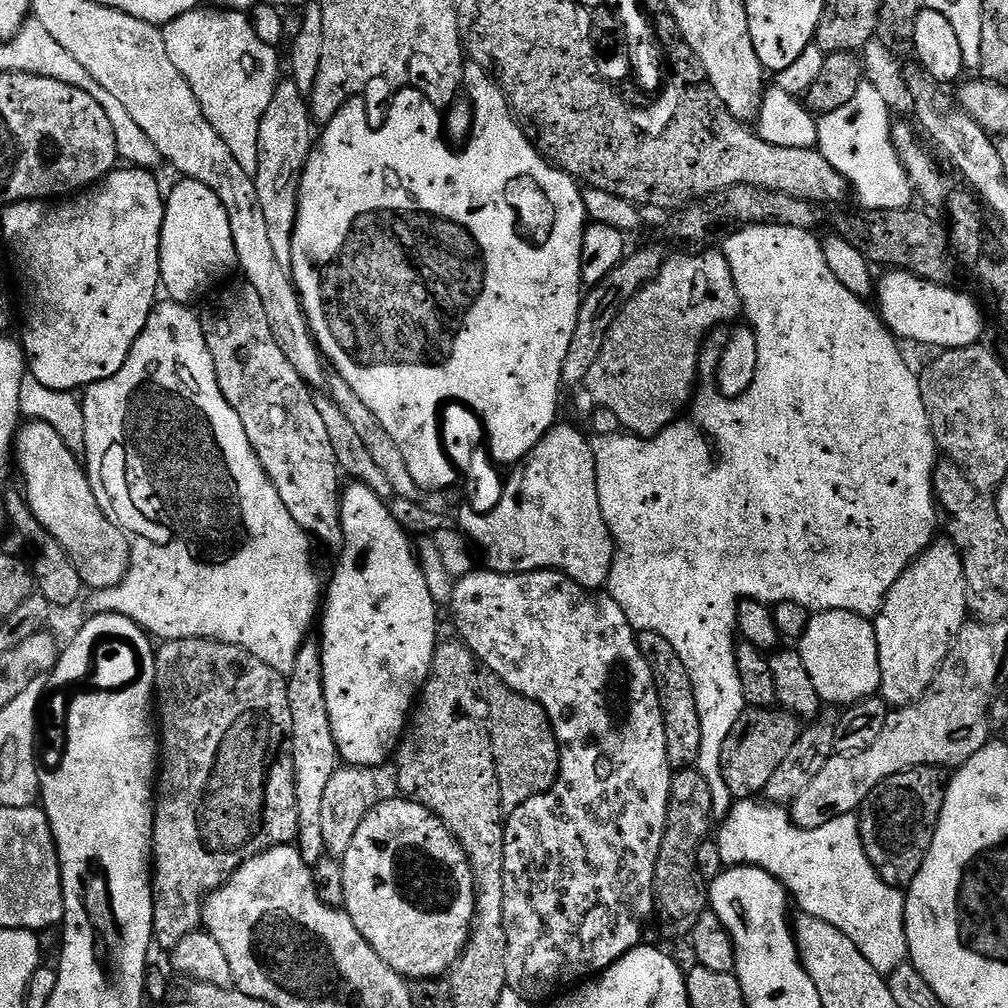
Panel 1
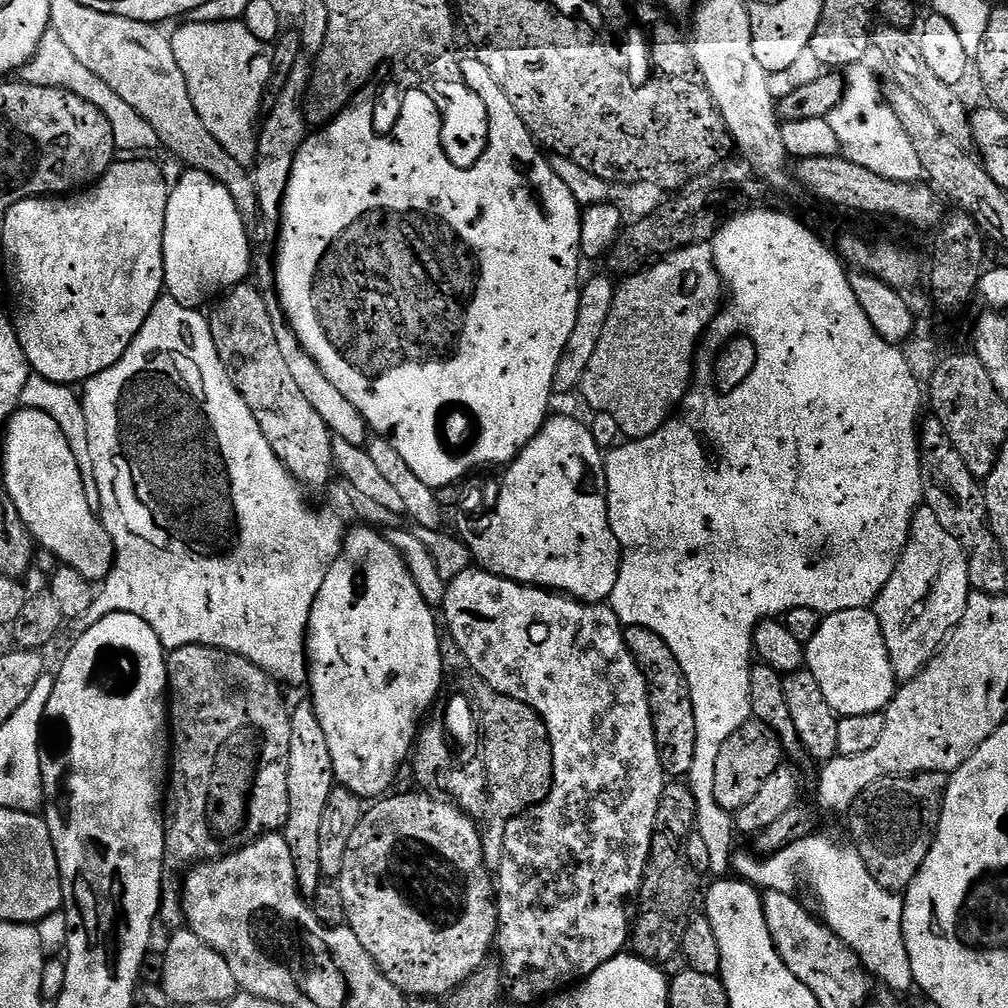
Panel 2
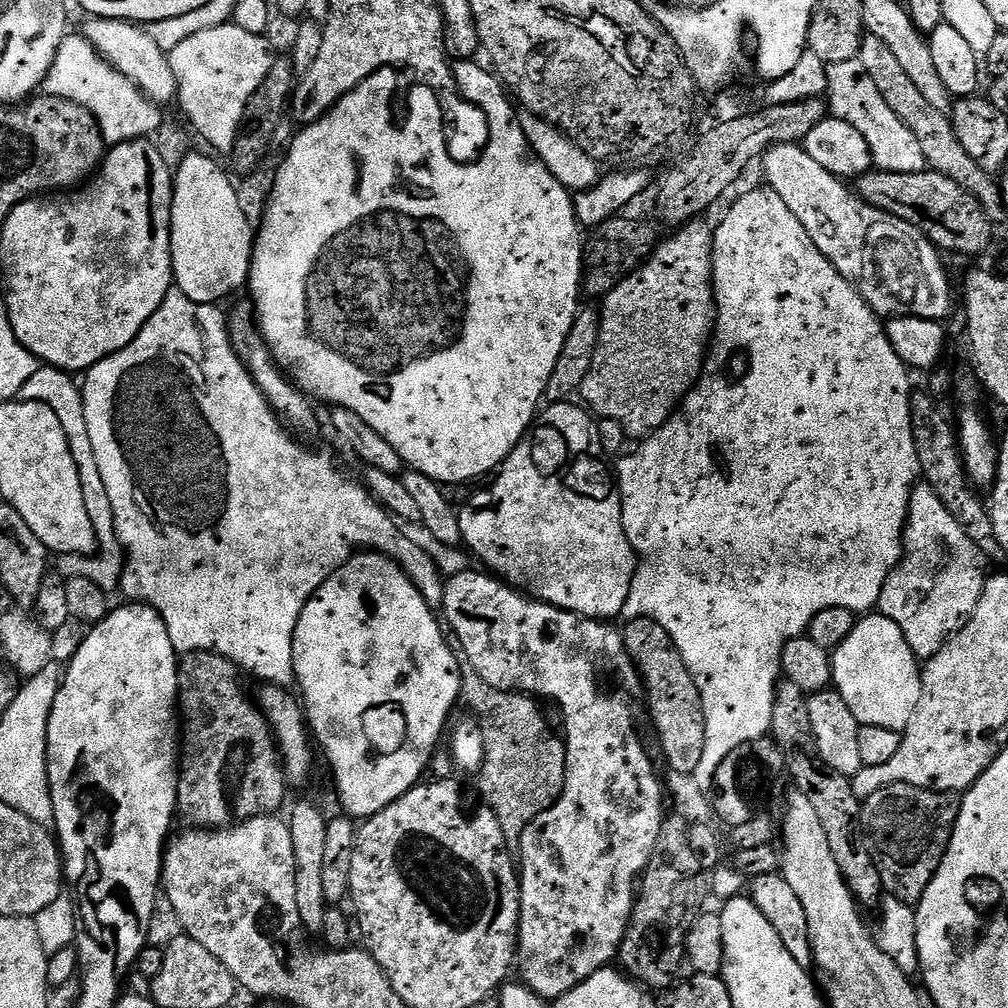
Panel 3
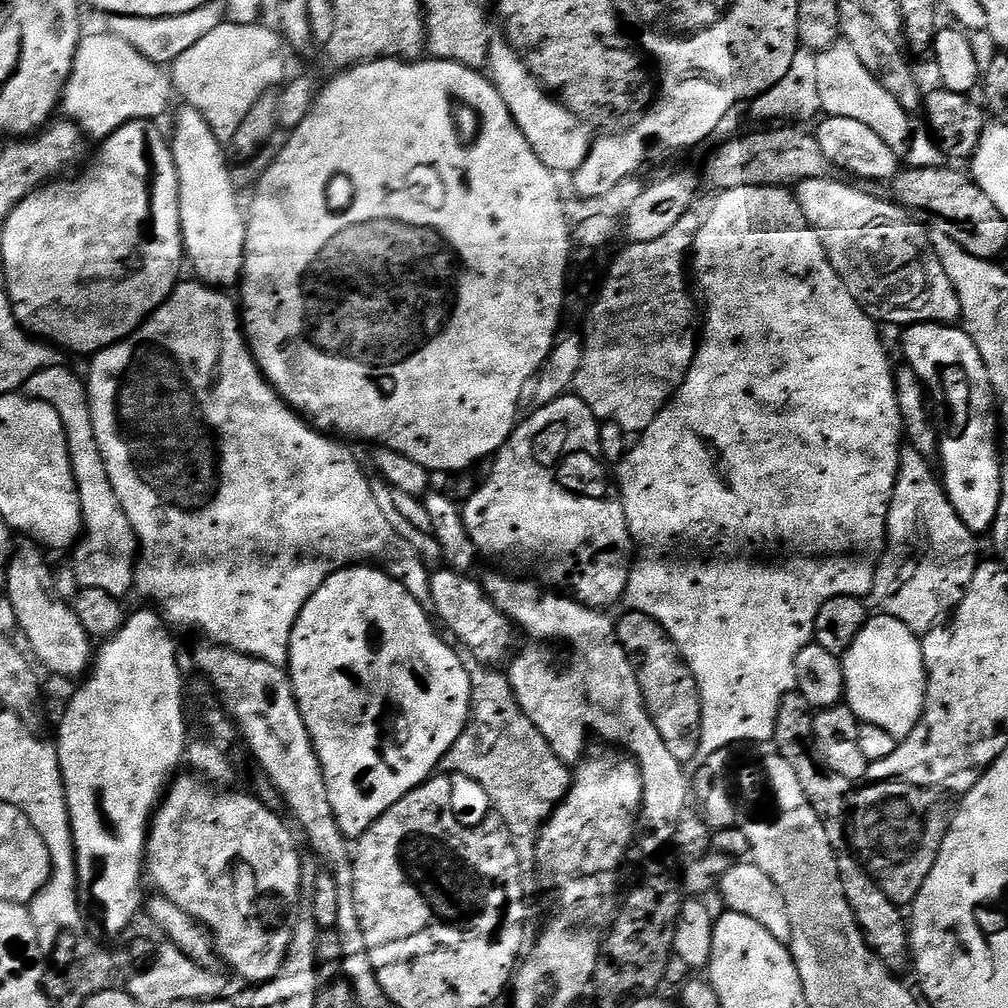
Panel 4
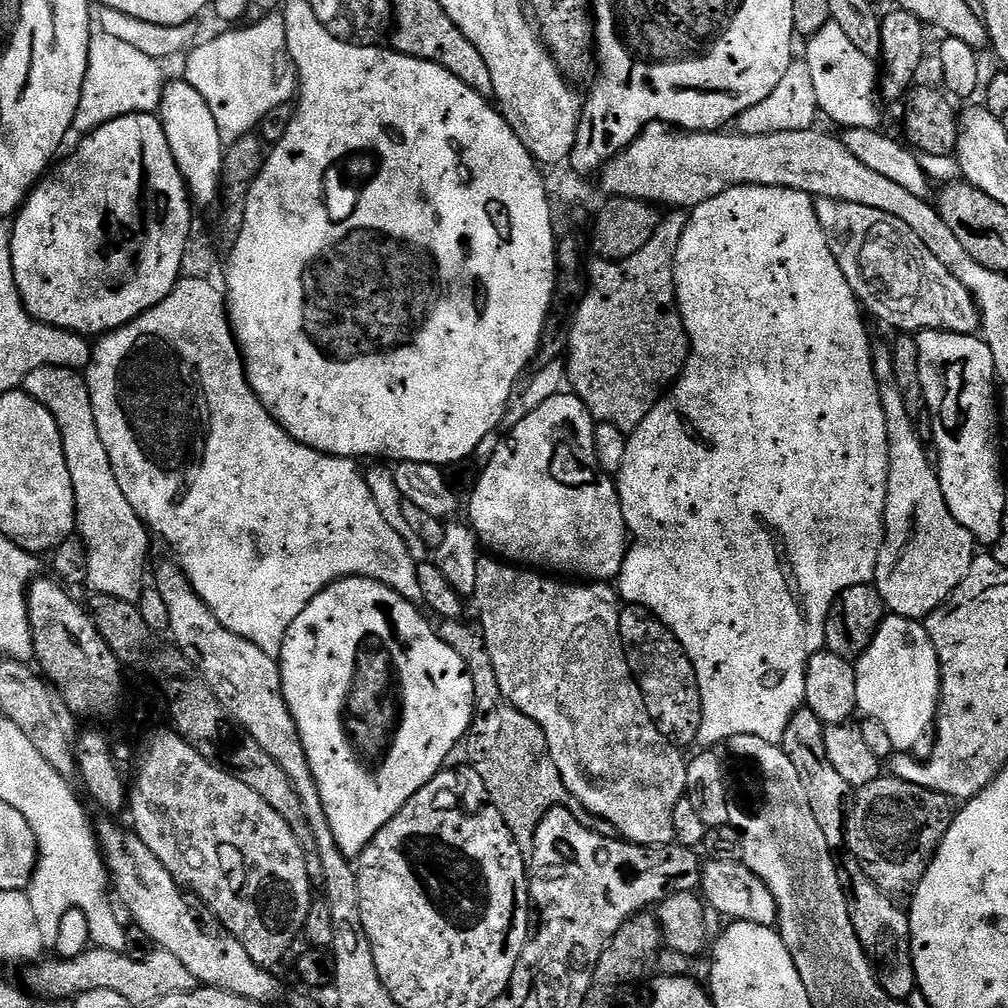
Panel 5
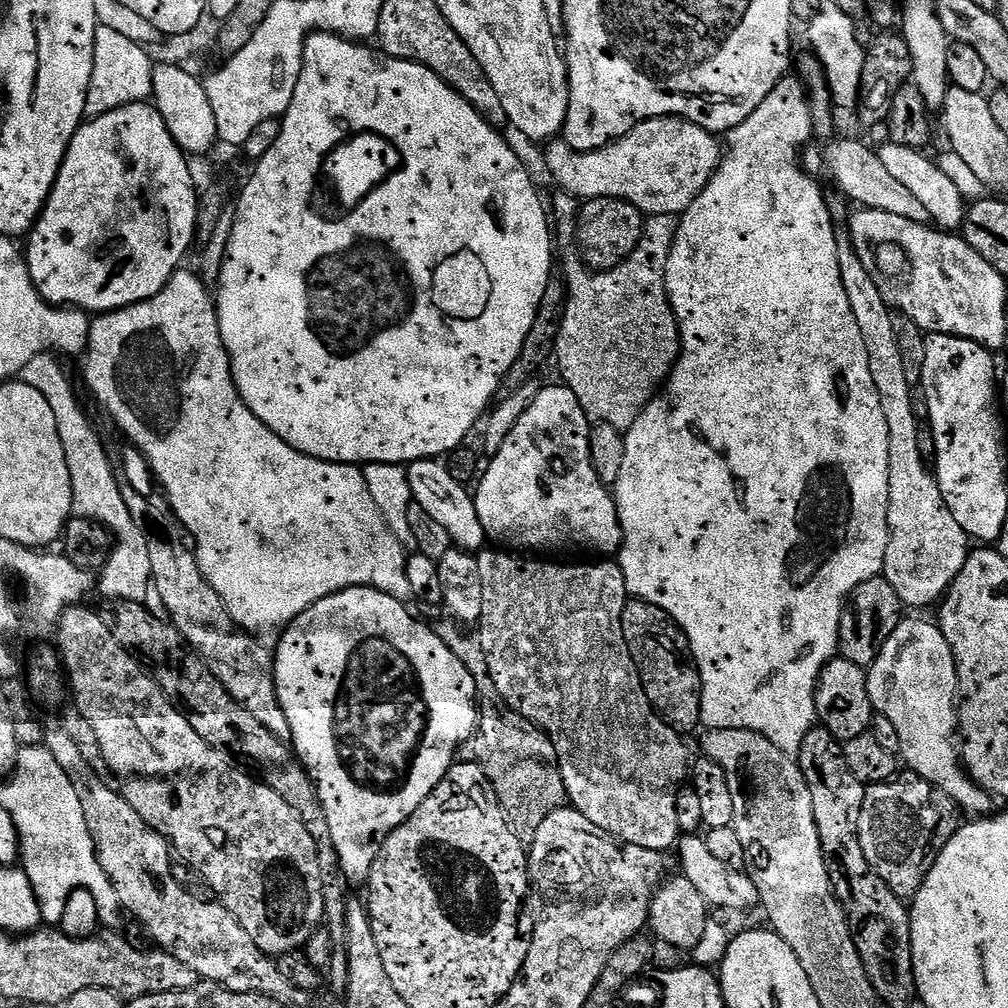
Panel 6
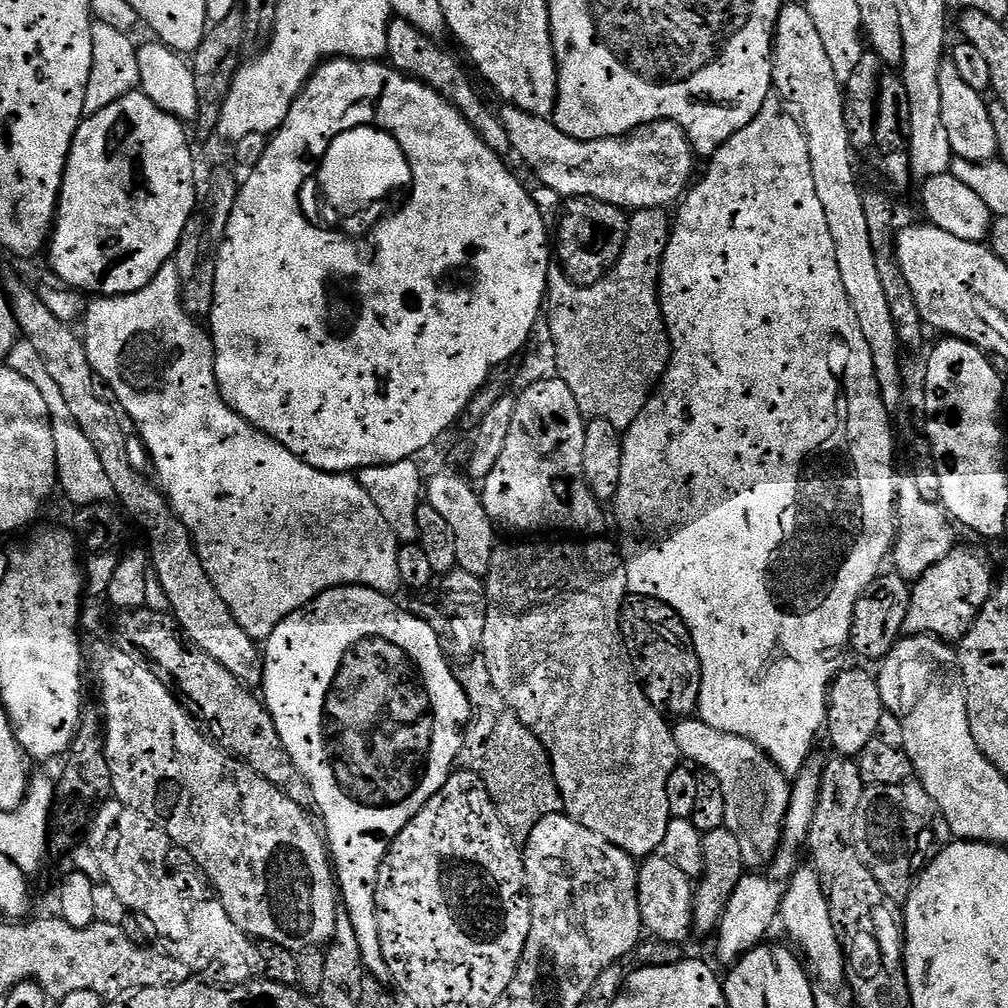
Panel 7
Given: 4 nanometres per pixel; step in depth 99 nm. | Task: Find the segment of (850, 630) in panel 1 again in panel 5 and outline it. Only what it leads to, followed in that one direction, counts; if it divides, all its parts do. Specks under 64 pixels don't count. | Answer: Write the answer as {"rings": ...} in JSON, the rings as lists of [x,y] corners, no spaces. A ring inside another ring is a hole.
{"rings":[[[885,615],[884,620],[880,624],[880,629],[874,634],[874,638],[870,642],[870,646],[854,664],[856,670],[856,707],[861,717],[878,722],[886,730],[886,734],[890,737],[893,749],[900,754],[912,754],[920,748],[924,743],[927,745],[930,740],[930,733],[933,731],[936,723],[936,711],[940,708],[940,659],[934,650],[932,640],[928,636],[928,629],[919,620],[907,620],[904,616]]]}

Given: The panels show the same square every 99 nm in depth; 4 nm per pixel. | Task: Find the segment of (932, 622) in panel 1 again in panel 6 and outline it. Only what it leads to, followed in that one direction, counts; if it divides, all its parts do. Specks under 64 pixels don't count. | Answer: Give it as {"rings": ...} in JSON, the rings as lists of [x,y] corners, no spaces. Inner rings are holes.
{"rings":[[[838,239],[838,266],[842,270],[842,286],[846,286],[846,298],[850,298],[850,310],[854,310],[862,343],[866,345],[870,374],[878,390],[882,415],[886,417],[886,431],[890,433],[888,545],[882,575],[894,586],[894,594],[898,594],[905,609],[924,608],[927,604],[935,605],[958,578],[962,566],[966,566],[970,538],[958,526],[954,514],[950,514],[933,469],[918,450],[918,430],[922,424],[916,421],[916,408],[912,405],[914,385],[906,382],[906,369],[894,335],[893,309],[884,301],[882,290],[870,278],[866,266],[862,266],[851,239]]]}

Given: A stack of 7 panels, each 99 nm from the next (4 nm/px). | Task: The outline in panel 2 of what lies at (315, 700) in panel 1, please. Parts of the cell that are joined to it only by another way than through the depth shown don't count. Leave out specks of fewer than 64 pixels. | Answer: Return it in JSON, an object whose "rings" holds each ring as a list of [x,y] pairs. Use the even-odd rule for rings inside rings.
{"rings":[[[304,702],[291,709],[292,721],[290,722],[290,762],[288,763],[288,777],[286,790],[290,790],[290,814],[286,818],[282,835],[286,846],[290,846],[290,858],[294,858],[294,874],[300,887],[300,895],[311,898],[318,890],[318,886],[325,883],[322,874],[321,853],[321,823],[322,814],[326,811],[326,802],[330,798],[333,788],[337,787],[336,771],[330,758],[330,745],[326,743],[326,733],[322,730],[322,722],[318,720],[316,709],[311,703]]]}

